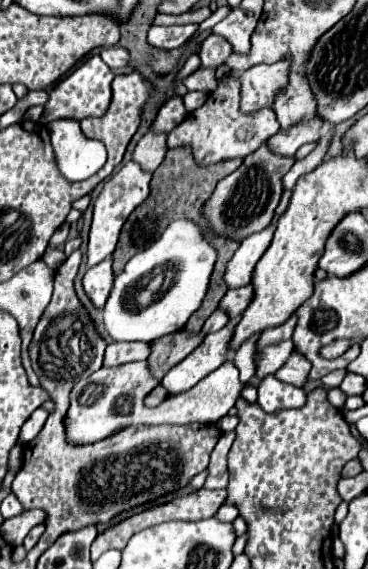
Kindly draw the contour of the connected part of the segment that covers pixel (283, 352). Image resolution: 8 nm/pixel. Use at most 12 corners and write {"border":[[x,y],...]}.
{"border":[[292,341],[266,347],[256,375],[276,373],[292,351]]}

